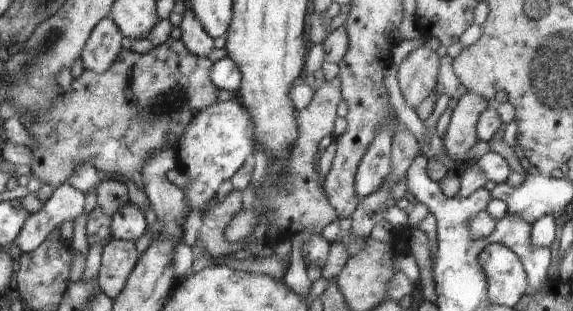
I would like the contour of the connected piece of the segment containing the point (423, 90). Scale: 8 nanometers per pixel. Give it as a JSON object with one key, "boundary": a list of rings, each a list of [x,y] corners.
{"boundary":[[[428,46],[414,49],[398,66],[396,80],[405,103],[416,107],[435,91],[439,69],[438,53]]]}

